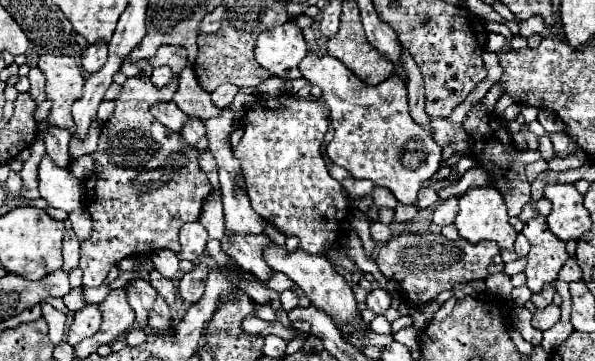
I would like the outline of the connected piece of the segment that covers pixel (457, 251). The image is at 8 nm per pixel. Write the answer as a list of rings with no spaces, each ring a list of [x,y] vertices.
[[[398,234],[390,238],[376,256],[376,264],[380,272],[396,280],[402,290],[402,300],[408,304],[428,304],[434,300],[442,290],[452,288],[460,282],[470,280],[486,280],[488,278],[488,266],[492,262],[492,256],[496,256],[500,250],[494,246],[494,242],[480,242],[480,246],[470,246],[470,242],[460,240],[448,240],[442,234]]]

